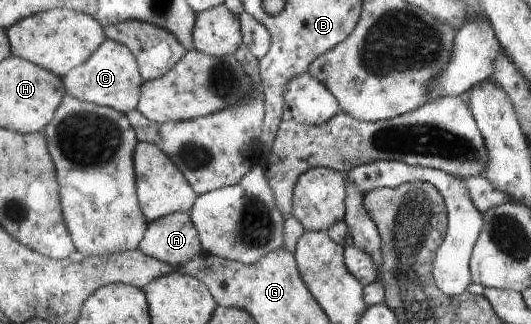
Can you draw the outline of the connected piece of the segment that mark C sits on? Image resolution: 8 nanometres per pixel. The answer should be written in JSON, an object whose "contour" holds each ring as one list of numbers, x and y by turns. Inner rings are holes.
{"contour":[[109,38,84,65,70,71,63,81,67,94,75,99,110,107,126,115,138,110,141,102,141,88,145,83,137,57,126,45,121,45]]}

